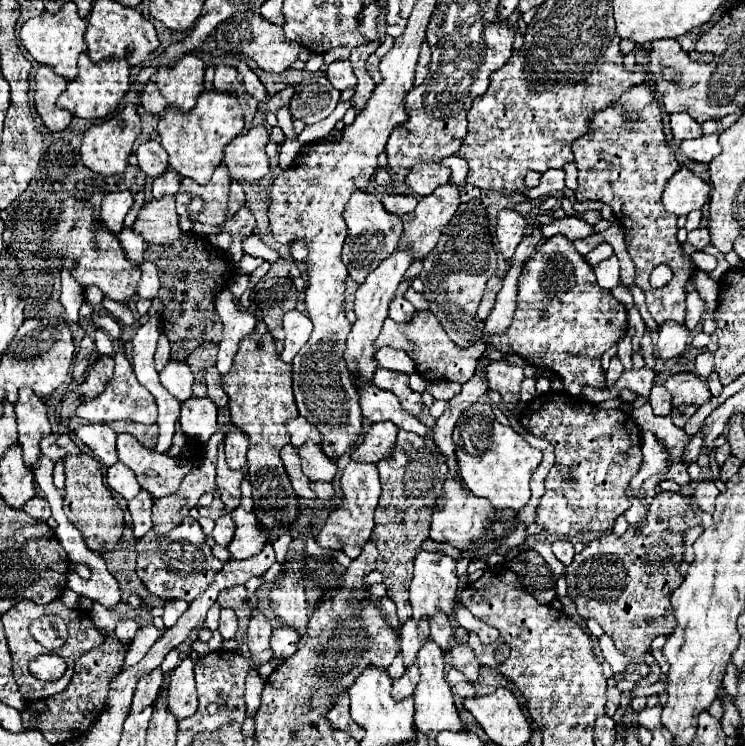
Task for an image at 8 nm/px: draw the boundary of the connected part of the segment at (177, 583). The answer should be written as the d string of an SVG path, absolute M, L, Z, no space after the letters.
M190 516L166 536L158 536L154 530L150 530L144 538L136 542L136 554L138 554L136 564L138 578L146 584L146 588L154 596L160 596L162 600L180 598L192 602L214 582L216 574L224 566L206 544L206 536L200 524Z

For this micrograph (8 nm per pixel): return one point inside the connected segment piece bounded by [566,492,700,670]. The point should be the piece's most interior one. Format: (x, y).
(632, 604)

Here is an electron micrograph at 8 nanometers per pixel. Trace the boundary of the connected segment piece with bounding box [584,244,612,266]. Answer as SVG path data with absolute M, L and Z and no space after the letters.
M598 244L598 246L596 246L592 252L588 252L584 258L586 258L592 266L596 266L598 262L606 260L610 254L612 254L612 246L610 246L610 244Z

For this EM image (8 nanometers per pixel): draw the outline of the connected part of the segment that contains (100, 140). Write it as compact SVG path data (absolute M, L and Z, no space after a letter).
M126 104L126 108L112 116L110 120L104 120L102 124L94 124L84 132L84 140L82 140L82 148L80 148L80 158L84 162L84 166L88 166L90 170L98 172L98 174L120 174L124 172L124 168L128 166L128 156L132 154L132 146L134 140L138 138L142 126L140 126L140 116L138 116L138 108L136 104Z

